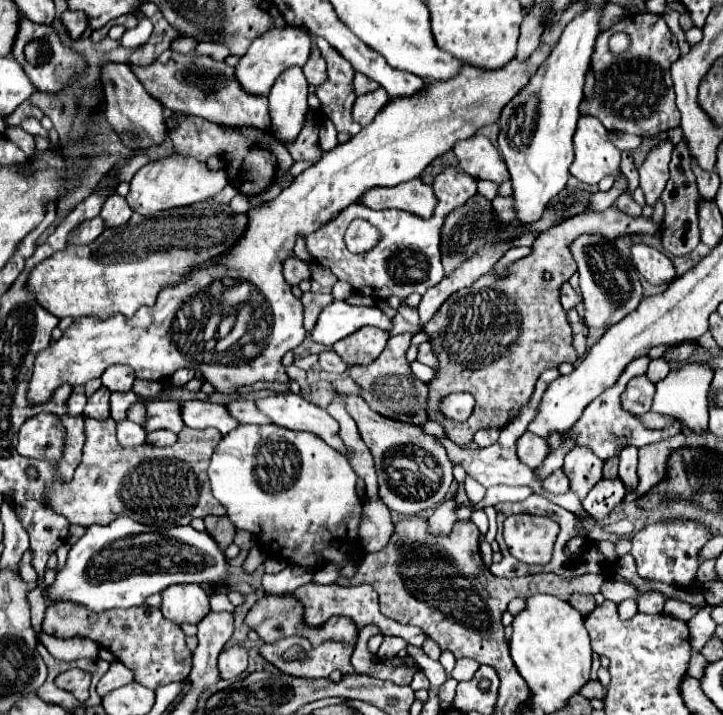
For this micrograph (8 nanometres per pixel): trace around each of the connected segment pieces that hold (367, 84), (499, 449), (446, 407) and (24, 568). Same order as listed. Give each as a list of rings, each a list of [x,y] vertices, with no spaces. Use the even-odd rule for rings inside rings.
[[[360,73],[354,75],[354,93],[356,93],[356,95],[364,95],[364,93],[368,93],[368,91],[376,91],[378,87],[380,87],[380,85],[376,85],[376,81],[368,79],[366,75],[360,75]]]
[[[548,369],[548,371],[544,371],[544,373],[540,375],[540,379],[538,379],[538,383],[536,383],[536,389],[534,389],[534,393],[532,393],[532,399],[528,401],[528,405],[524,407],[524,411],[520,411],[520,415],[516,417],[516,421],[512,421],[512,427],[504,427],[504,429],[500,431],[500,439],[498,439],[494,445],[484,447],[484,449],[470,449],[470,447],[460,447],[460,445],[456,445],[456,443],[450,441],[448,437],[436,437],[436,441],[440,441],[440,443],[444,445],[448,457],[450,457],[450,461],[452,461],[454,465],[460,465],[470,477],[474,477],[474,479],[476,479],[478,483],[482,483],[484,487],[492,487],[492,485],[528,485],[528,487],[532,487],[534,493],[544,495],[544,491],[542,491],[542,481],[536,479],[536,475],[534,475],[534,471],[532,471],[530,467],[526,467],[524,463],[518,461],[518,455],[516,455],[516,447],[514,447],[514,445],[516,445],[516,439],[526,431],[528,423],[536,417],[538,407],[540,407],[540,401],[542,401],[542,397],[544,397],[544,391],[548,389],[548,385],[550,385],[552,381],[556,381],[556,377],[560,377],[560,371],[558,371],[558,369]]]
[[[450,395],[450,397],[444,397],[440,403],[442,403],[444,417],[470,417],[474,409],[472,395]]]
[[[30,549],[24,553],[20,563],[19,573],[25,582],[35,581],[37,578],[36,572],[31,565],[32,552]]]

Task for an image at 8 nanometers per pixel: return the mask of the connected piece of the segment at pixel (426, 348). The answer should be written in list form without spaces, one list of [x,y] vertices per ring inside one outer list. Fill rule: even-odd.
[[[428,341],[418,345],[418,361],[424,363],[424,365],[428,365],[428,367],[434,367],[434,365],[436,365],[436,357],[434,357],[432,347],[430,347]]]

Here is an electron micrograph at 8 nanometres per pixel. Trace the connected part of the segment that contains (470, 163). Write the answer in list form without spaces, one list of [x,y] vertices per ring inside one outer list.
[[[484,135],[462,139],[452,147],[452,151],[462,171],[472,175],[474,179],[488,179],[494,183],[504,183],[506,179],[510,179],[510,173],[498,149]]]

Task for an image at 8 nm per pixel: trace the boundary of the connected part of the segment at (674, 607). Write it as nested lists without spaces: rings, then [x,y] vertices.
[[[667,599],[664,604],[663,613],[687,622],[700,608],[700,606],[692,606],[679,600]]]

